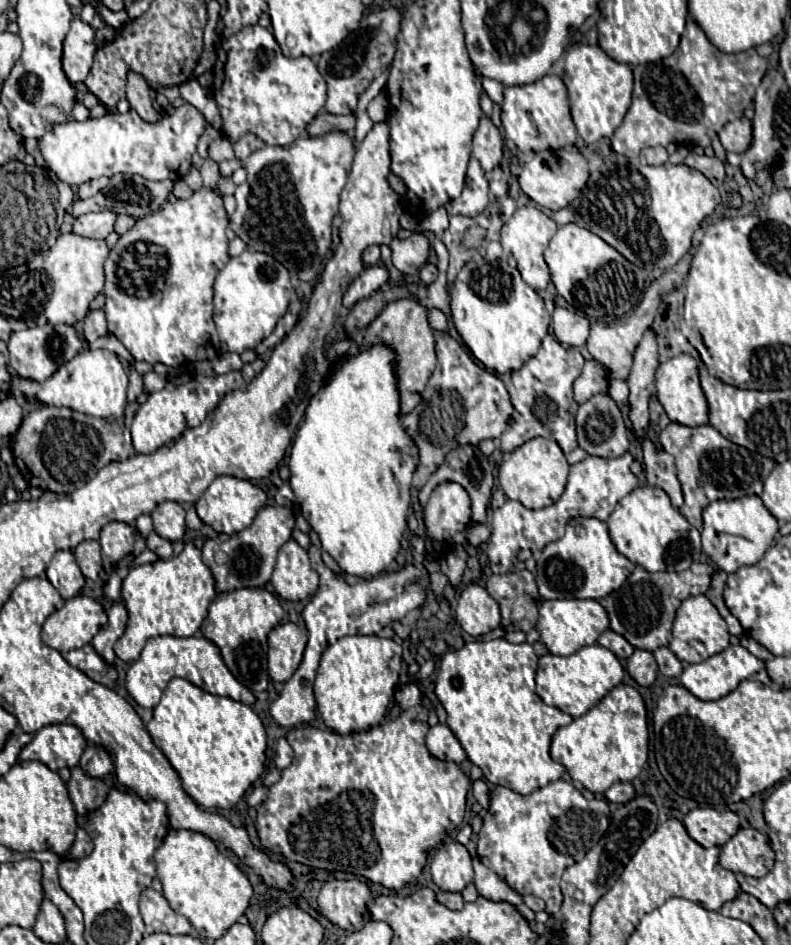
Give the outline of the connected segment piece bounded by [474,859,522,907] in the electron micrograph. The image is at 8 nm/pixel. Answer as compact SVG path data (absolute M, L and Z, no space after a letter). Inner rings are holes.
M474 859L474 885L478 893L490 901L508 901L516 907L522 903L522 897L512 887L508 887L502 877L498 877L484 863L480 863L480 859Z

